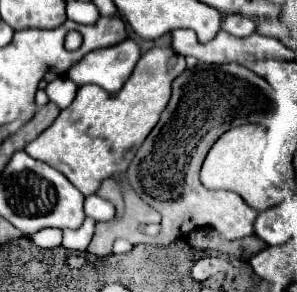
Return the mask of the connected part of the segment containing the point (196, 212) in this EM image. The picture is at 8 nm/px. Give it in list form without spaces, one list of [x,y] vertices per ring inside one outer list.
[[[238,63],[228,65],[196,65],[194,69],[186,69],[182,75],[178,75],[172,83],[172,97],[166,109],[160,115],[160,121],[152,129],[152,133],[146,137],[146,141],[138,147],[132,163],[128,165],[128,183],[132,189],[160,215],[160,233],[156,237],[146,237],[146,241],[140,241],[142,245],[150,247],[166,247],[174,243],[174,239],[188,235],[194,229],[200,227],[212,227],[218,231],[222,239],[242,239],[250,235],[252,221],[256,219],[258,211],[248,207],[236,193],[232,191],[208,191],[202,187],[198,173],[202,167],[202,161],[208,153],[208,149],[216,143],[216,139],[226,133],[232,127],[254,123],[266,127],[266,91],[268,91],[268,119],[274,115],[274,91],[260,79],[258,75],[252,75],[246,67],[240,67]]]

